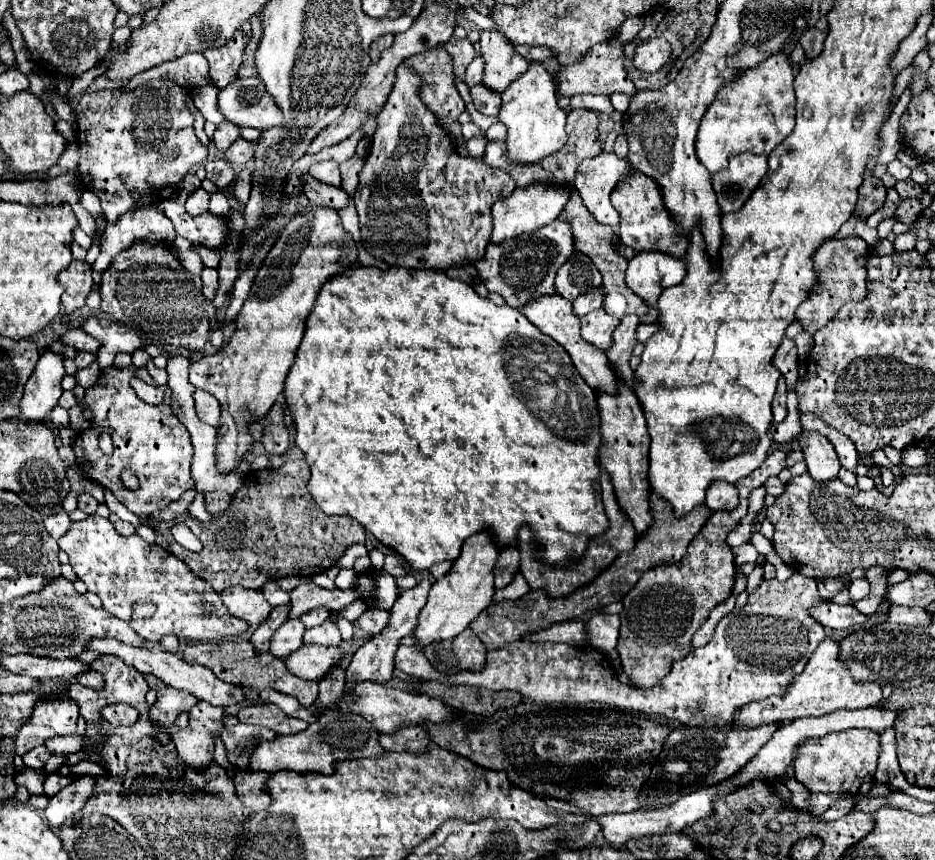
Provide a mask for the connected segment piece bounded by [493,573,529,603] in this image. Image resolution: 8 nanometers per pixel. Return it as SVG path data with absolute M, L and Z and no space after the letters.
M517 573L517 575L513 577L513 581L511 581L507 587L495 591L495 595L493 595L493 603L505 601L505 599L519 599L519 597L523 597L525 593L529 593L529 585L525 585L521 573Z

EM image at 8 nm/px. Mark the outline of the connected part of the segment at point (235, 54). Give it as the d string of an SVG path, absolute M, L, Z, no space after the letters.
M241 29L233 35L233 39L229 39L229 43L225 47L219 49L207 49L203 55L209 61L209 77L217 87L227 87L231 81L237 79L237 71L241 65L241 57L243 57L243 49L247 45L249 35L245 35Z

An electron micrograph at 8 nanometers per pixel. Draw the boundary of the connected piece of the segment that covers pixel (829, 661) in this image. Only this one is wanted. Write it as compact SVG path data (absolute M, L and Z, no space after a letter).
M825 637L821 645L815 649L809 663L805 665L805 671L797 677L797 681L793 681L789 693L785 693L785 697L767 697L763 701L745 705L745 709L737 713L737 721L731 727L757 727L757 725L769 725L779 721L787 723L799 717L827 715L837 709L873 707L879 701L881 701L881 685L875 685L871 681L857 681L849 673L849 667L839 659L839 643Z

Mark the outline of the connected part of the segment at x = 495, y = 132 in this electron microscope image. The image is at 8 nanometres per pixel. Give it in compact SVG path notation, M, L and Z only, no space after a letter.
M493 123L487 129L487 139L489 141L505 141L505 135L507 135L507 129L505 129L503 123Z

